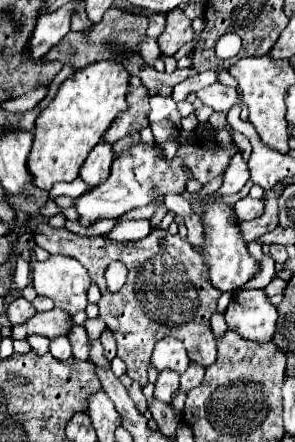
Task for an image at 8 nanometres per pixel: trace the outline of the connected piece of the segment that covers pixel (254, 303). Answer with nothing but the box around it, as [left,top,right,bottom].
[225,289,279,343]

